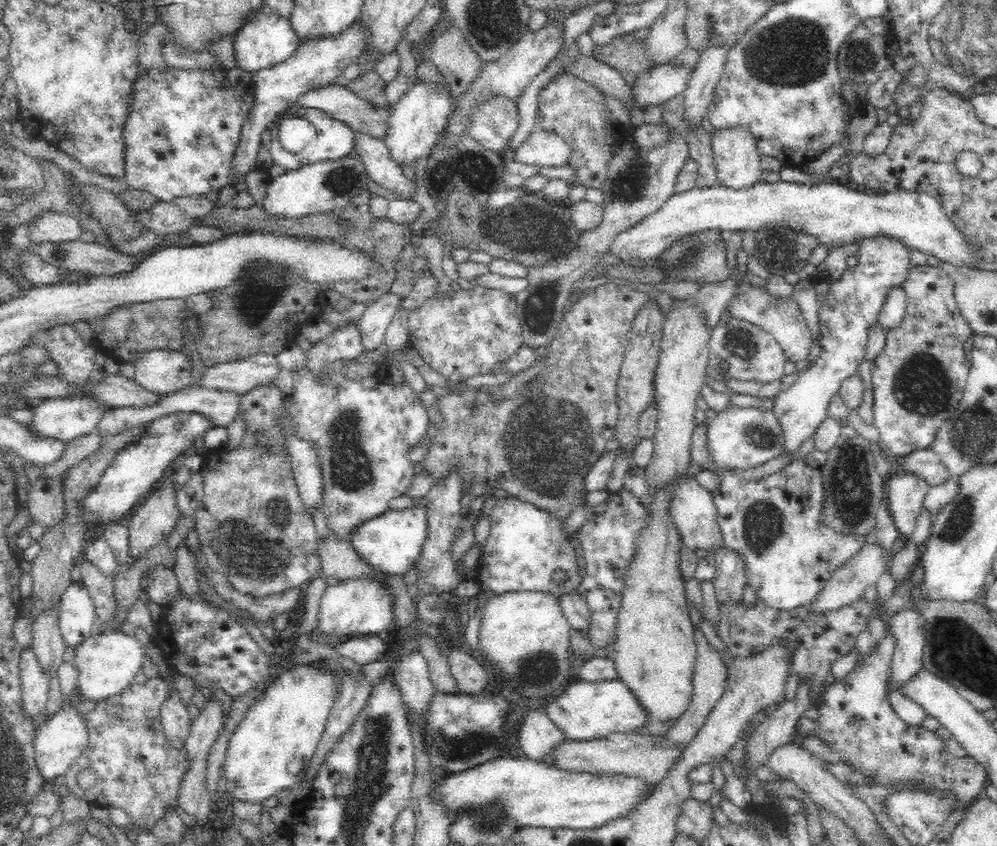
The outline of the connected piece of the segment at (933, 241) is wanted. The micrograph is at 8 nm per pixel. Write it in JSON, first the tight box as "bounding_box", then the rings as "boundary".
{"bounding_box":[609,180,980,267],"boundary":[[[760,180],[744,190],[714,185],[710,188],[695,186],[686,192],[675,192],[658,212],[618,233],[610,241],[609,253],[625,264],[630,260],[651,263],[671,242],[686,233],[696,234],[697,231],[712,229],[722,229],[725,233],[732,230],[756,231],[774,225],[806,231],[818,237],[820,244],[829,249],[842,243],[859,243],[866,237],[890,235],[900,239],[908,248],[932,253],[940,260],[950,261],[954,265],[974,267],[976,262],[980,262],[975,252],[967,248],[962,235],[933,196],[910,190],[872,195],[845,187],[837,180],[816,185]]]}

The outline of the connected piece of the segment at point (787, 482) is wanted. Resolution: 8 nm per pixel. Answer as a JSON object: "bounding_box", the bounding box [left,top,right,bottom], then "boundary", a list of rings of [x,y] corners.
{"bounding_box":[692,422,864,611],"boundary":[[[705,422],[696,425],[692,436],[692,461],[702,469],[712,471],[720,480],[718,486],[712,490],[712,498],[718,509],[724,546],[742,557],[747,583],[756,592],[757,600],[768,606],[768,609],[788,611],[807,606],[818,596],[830,573],[861,549],[864,537],[836,534],[820,522],[819,512],[823,503],[820,469],[812,468],[803,458],[798,458],[783,470],[758,481],[744,481],[740,472],[736,471],[716,473],[712,470],[712,461],[707,453],[706,431]]]}

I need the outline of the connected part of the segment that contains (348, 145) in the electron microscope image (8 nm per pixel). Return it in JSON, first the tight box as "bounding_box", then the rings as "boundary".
{"bounding_box":[266,107,354,171],"boundary":[[[288,107],[286,112],[288,112],[288,114],[298,114],[298,116],[309,120],[310,124],[312,124],[316,130],[315,142],[310,142],[306,147],[300,150],[300,152],[292,154],[291,152],[284,150],[281,142],[278,142],[279,128],[278,124],[274,122],[274,124],[269,127],[269,131],[266,137],[273,164],[278,164],[278,166],[282,166],[284,170],[289,171],[292,169],[302,168],[302,166],[318,162],[332,161],[352,155],[354,132],[352,132],[352,130],[346,126],[344,122],[332,120],[331,118],[328,118],[323,112],[320,112],[314,108]]]}

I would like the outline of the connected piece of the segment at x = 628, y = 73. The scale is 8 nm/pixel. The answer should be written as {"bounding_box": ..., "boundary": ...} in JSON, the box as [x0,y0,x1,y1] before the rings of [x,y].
{"bounding_box":[593,36,655,86],"boundary":[[[618,36],[618,42],[614,40],[602,46],[602,50],[596,48],[593,56],[618,69],[628,86],[637,74],[655,66],[645,57],[641,42],[634,42],[632,36]]]}

